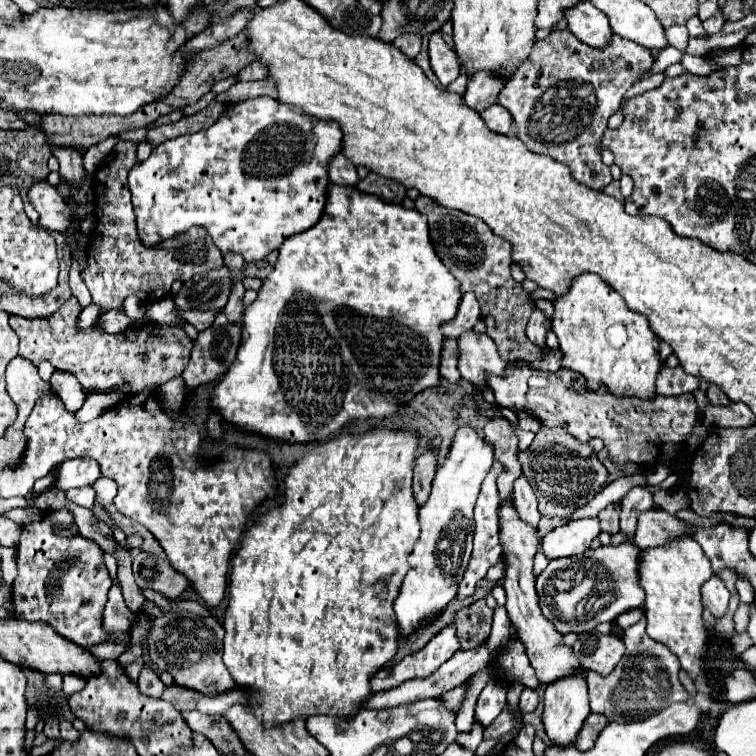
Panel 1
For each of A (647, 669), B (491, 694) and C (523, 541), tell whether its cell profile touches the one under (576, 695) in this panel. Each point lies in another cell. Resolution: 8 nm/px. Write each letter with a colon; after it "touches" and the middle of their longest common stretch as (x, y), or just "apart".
A: touches (588, 691)
B: apart
C: touches (563, 676)

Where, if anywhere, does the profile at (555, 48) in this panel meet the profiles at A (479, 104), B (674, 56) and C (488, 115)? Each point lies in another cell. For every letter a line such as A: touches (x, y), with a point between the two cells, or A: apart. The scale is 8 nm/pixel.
A: touches (499, 92)
B: touches (649, 68)
C: touches (509, 113)

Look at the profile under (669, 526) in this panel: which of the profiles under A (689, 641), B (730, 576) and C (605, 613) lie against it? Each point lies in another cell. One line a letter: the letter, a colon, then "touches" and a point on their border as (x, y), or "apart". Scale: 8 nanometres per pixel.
A: touches (664, 544)
B: apart
C: touches (637, 545)

